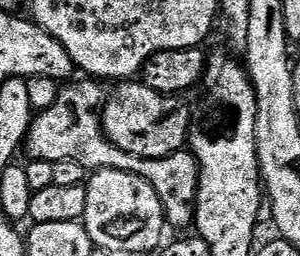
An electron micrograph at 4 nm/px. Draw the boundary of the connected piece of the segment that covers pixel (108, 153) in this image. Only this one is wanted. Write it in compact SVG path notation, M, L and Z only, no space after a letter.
M83 78L80 81L80 84L71 82L66 86L60 87L57 94L57 102L53 102L53 106L49 106L49 110L38 113L32 119L31 129L27 131L27 139L25 141L25 152L27 148L28 157L31 160L49 160L52 162L76 160L88 170L108 168L109 170L132 172L133 175L140 176L145 182L149 182L149 186L153 186L153 190L157 190L157 194L161 198L161 206L163 207L166 223L170 227L172 224L175 228L190 229L195 218L195 203L199 193L199 164L195 161L195 157L191 155L190 151L184 150L175 152L172 156L166 156L160 160L146 160L145 158L137 158L133 154L113 146L111 139L103 133L101 109L105 99L104 85L94 78Z

